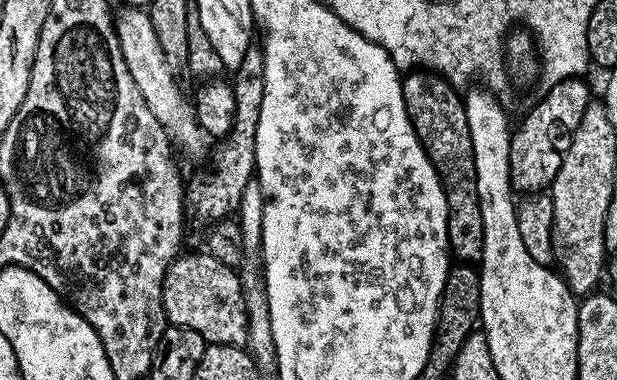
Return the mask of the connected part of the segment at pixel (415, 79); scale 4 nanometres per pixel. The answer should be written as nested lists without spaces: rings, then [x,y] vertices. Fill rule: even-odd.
[[[412,71],[403,78],[402,95],[411,129],[416,132],[420,146],[426,151],[430,163],[440,176],[440,182],[448,204],[448,247],[451,256],[460,263],[472,263],[482,251],[482,211],[478,211],[478,195],[474,179],[474,157],[470,143],[470,131],[466,123],[466,111],[461,94],[456,94],[451,81],[444,80],[438,73],[431,71]]]

